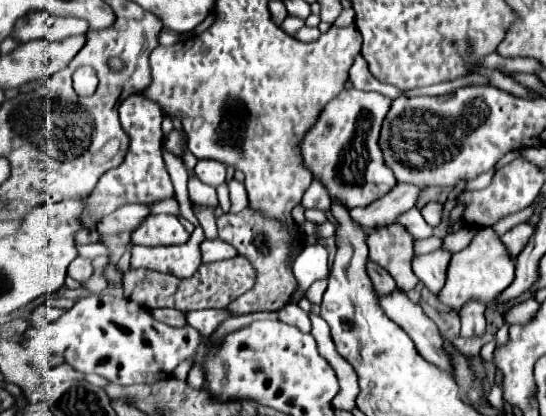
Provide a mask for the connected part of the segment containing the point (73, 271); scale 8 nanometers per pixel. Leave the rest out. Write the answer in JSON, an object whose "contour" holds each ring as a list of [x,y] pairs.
{"contour":[[[77,257],[77,259],[69,265],[69,271],[67,271],[67,275],[73,277],[75,281],[79,281],[79,283],[85,283],[87,279],[91,279],[93,273],[95,273],[93,263],[91,263],[91,259],[85,259],[85,257]]]}

